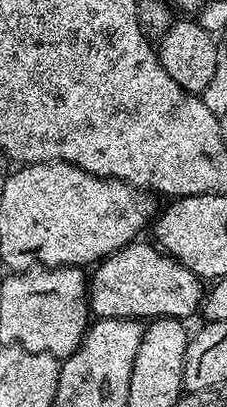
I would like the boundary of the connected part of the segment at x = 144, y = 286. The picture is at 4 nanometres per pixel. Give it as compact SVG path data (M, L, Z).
M144 240L130 242L123 249L108 254L92 267L87 282L89 309L94 319L180 318L189 320L198 313L203 301L202 279L177 259L156 245L148 246Z

